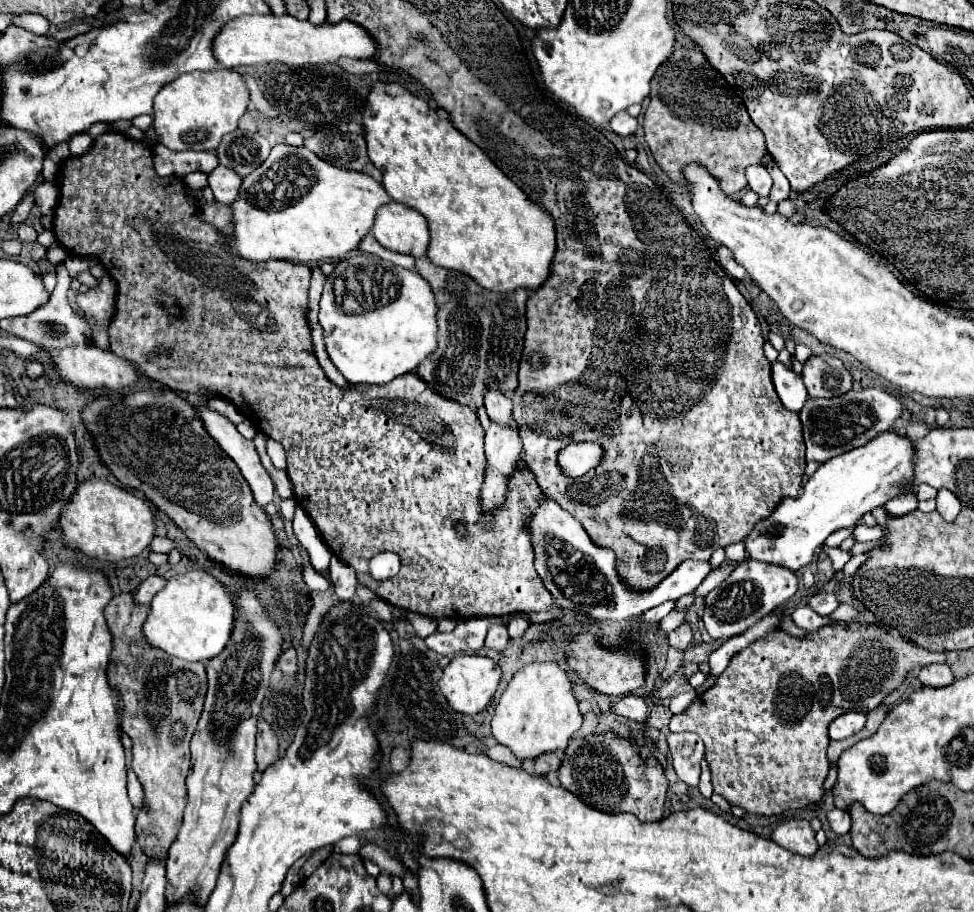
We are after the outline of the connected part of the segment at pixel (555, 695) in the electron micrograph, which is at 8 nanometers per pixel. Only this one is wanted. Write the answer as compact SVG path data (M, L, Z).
M536 661L524 665L502 693L492 717L492 735L518 759L534 759L548 751L564 751L580 725L582 713L568 673L556 661Z

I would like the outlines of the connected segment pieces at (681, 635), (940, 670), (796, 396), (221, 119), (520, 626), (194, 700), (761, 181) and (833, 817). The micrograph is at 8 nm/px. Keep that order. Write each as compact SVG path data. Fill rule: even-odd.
M682 623L678 629L674 629L674 631L668 635L670 645L674 645L674 647L678 647L678 649L684 649L686 643L690 641L690 637L692 637L692 631L690 631L690 627L688 627L686 623Z
M934 663L934 665L922 667L918 679L922 681L922 685L928 685L928 687L946 687L954 681L954 675L946 663Z
M774 361L772 363L772 383L774 383L776 393L778 393L778 397L786 409L790 409L790 411L802 409L802 405L808 399L802 375L794 373L782 361Z
M192 71L180 75L160 89L154 99L154 133L156 141L170 151L212 151L220 139L238 127L238 119L246 113L248 89L238 71Z
M512 619L508 621L508 635L510 639L520 639L524 635L524 631L528 629L528 621L522 621L522 619Z
M132 593L114 595L106 607L106 621L110 625L110 633L114 635L114 651L108 665L108 681L118 687L124 697L124 719L122 731L132 739L132 769L142 781L148 811L138 813L136 819L136 839L148 857L164 859L168 847L174 843L182 813L186 807L186 775L190 769L190 739L196 729L198 717L202 713L208 677L204 663L186 663L178 657L170 657L148 645L146 637L142 637L142 625L150 613L150 605L138 605Z
M752 165L750 169L746 169L746 179L752 191L756 191L760 197L766 197L772 189L772 177L768 175L764 165Z
M832 809L828 811L828 821L830 827L836 835L846 835L850 831L850 815L848 811L840 811L840 809Z

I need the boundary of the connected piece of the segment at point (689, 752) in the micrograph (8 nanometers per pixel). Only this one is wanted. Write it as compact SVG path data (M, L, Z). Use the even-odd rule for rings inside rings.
M668 733L666 741L672 751L672 763L678 779L690 787L698 787L700 759L704 753L702 739L694 733Z

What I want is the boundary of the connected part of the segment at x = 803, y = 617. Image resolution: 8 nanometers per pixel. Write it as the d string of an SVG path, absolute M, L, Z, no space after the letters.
M808 605L796 607L792 613L792 621L796 623L796 627L804 629L804 631L814 631L822 625L832 625L834 621L830 621L828 617L820 617L816 611L812 611Z

